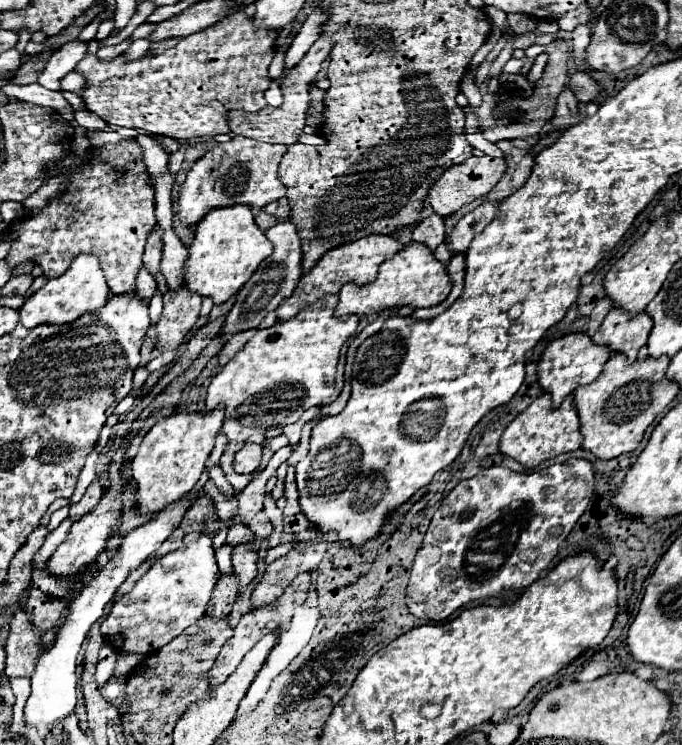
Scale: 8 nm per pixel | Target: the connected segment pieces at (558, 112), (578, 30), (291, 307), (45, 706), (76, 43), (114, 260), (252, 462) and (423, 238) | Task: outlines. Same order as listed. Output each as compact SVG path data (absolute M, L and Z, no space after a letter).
M565 85L561 95L557 97L557 109L555 109L555 117L551 119L551 131L567 127L567 125L575 125L575 123L579 123L577 99L575 99L571 87Z
M577 25L572 33L573 63L579 65L579 69L585 69L585 50L591 40L591 27L589 25Z
M365 235L359 241L351 241L339 247L333 247L331 251L327 251L315 267L311 267L297 283L297 289L291 297L285 297L281 301L281 305L277 307L277 317L281 321L295 317L303 307L315 303L319 297L327 295L327 293L337 293L341 289L341 285L345 285L345 281L355 281L357 285L365 285L375 281L377 277L377 269L381 265L381 261L389 259L393 253L401 251L401 243L395 241L391 235Z
M185 499L185 501L177 501L171 507L167 507L165 511L161 511L155 519L151 519L149 523L137 527L135 531L127 533L123 543L121 543L121 551L99 571L99 575L95 577L95 581L91 581L91 585L87 585L69 605L65 619L61 621L59 629L57 629L57 639L55 643L45 649L39 659L37 659L37 667L35 667L35 675L31 677L31 695L25 703L25 725L29 727L39 727L39 725L53 725L59 719L65 719L77 701L77 675L75 675L75 659L77 653L91 629L91 625L103 615L105 605L113 599L115 589L121 585L121 581L125 581L125 577L129 575L129 571L133 571L141 561L145 561L147 557L151 557L161 543L171 535L171 531L181 523L183 513L187 511L187 507L193 503L195 499Z
M73 39L69 43L65 43L61 49L53 51L53 55L49 57L45 69L39 75L39 85L47 87L47 89L61 89L59 87L59 79L65 77L69 71L73 71L73 65L77 61L81 61L81 57L85 57L89 43L81 41L81 39Z
M87 131L91 137L91 157L89 161L71 177L69 185L65 187L63 195L51 203L47 203L39 213L31 217L17 219L9 225L9 229L17 235L15 243L5 257L11 269L15 269L19 263L25 261L35 261L43 267L43 273L47 277L59 277L61 273L67 271L69 261L73 261L79 253L89 253L95 255L101 263L101 269L105 271L107 285L111 293L127 293L135 289L135 277L141 267L141 255L145 251L145 239L153 225L157 223L155 219L155 191L147 183L147 169L143 163L141 147L135 139L119 137L115 131Z
M245 443L243 449L239 449L235 453L235 459L233 459L235 471L239 471L239 473L253 473L255 467L259 465L259 461L261 461L261 449L263 449L261 444Z
M433 213L427 219L423 219L415 231L413 231L413 241L425 243L427 247L435 249L439 243L445 241L445 225L443 225L443 217Z

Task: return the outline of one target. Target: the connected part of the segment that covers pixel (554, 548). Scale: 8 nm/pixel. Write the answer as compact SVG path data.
M571 459L567 463L555 463L555 465L549 465L545 469L539 469L539 471L533 471L533 473L517 473L509 467L503 467L503 465L493 465L493 467L487 467L487 469L481 469L475 477L471 479L465 479L461 481L441 503L441 507L435 511L433 519L431 519L431 525L425 533L425 539L423 539L423 545L421 549L417 551L417 557L415 557L415 563L413 563L413 569L411 569L411 579L409 579L409 585L407 585L407 607L409 611L419 617L419 619L431 619L431 621L445 621L453 611L457 611L459 607L463 607L465 603L469 601L479 601L479 599L487 599L487 597L495 597L495 595L501 595L503 591L507 589L525 589L529 587L533 581L537 581L549 567L549 563L553 561L553 557L557 555L559 551L559 545L565 541L565 537L569 535L569 531L573 529L573 525L577 523L577 519L583 515L585 507L589 505L589 499L593 495L593 485L595 485L595 467L591 461L587 459Z

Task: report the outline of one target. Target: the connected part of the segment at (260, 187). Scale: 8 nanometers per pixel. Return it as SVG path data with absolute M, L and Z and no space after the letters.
M233 137L233 141L213 147L199 161L195 161L191 171L187 173L187 179L179 193L181 221L185 225L195 225L209 209L215 207L235 203L265 207L267 203L281 199L287 193L287 189L277 175L277 167L285 151L287 151L285 145L271 145L245 137Z

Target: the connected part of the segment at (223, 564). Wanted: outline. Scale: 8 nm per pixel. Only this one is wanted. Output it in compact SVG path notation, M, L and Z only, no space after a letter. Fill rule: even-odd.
M221 545L219 549L215 549L215 559L221 571L231 571L231 547L229 545Z

